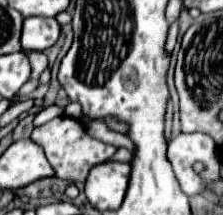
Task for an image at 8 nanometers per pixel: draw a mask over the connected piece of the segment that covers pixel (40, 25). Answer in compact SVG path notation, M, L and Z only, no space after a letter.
M25 18L21 46L25 50L51 48L61 36L61 26L55 18Z

